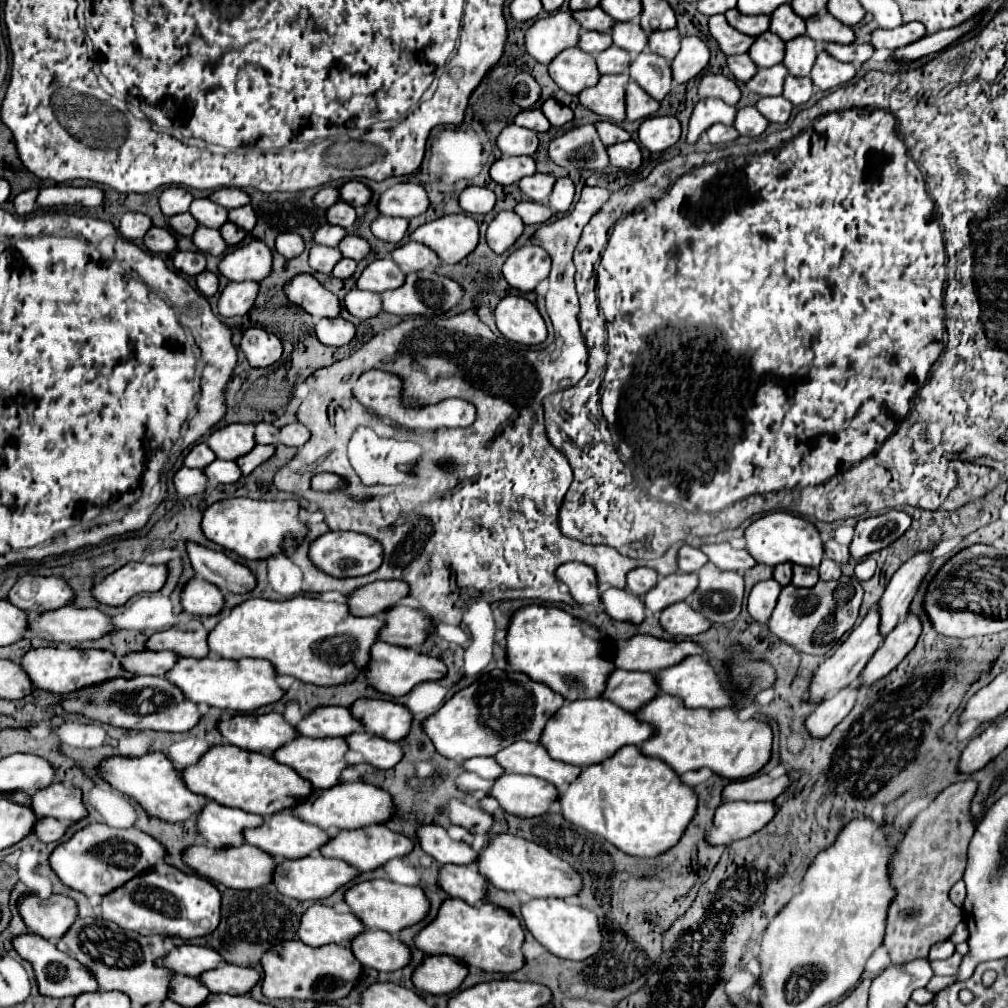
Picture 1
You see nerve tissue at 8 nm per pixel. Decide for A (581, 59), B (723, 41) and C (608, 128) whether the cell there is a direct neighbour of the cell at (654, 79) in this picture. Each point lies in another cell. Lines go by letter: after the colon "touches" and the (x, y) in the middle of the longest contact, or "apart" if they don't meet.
A: apart
B: apart
C: apart

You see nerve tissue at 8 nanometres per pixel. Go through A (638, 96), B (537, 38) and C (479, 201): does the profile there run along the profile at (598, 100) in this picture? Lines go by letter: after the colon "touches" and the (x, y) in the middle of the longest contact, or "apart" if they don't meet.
A: touches (624, 98)
B: apart
C: apart

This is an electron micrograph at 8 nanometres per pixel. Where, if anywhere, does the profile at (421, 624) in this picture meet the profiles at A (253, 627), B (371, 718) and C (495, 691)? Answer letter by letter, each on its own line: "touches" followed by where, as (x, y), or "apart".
A: touches (380, 627)
B: apart
C: apart

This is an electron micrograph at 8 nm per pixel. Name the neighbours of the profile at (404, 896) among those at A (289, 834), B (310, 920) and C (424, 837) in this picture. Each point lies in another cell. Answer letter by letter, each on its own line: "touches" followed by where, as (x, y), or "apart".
A: apart
B: touches (361, 921)
C: apart

